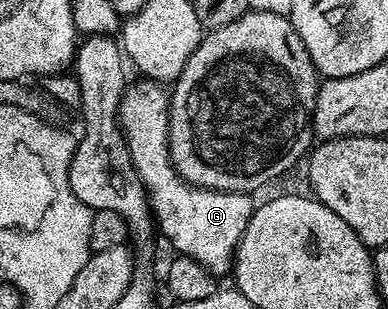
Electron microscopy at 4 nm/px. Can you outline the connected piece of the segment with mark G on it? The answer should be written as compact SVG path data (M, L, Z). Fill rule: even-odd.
M143 77L127 88L124 100L120 103L118 116L119 126L124 132L124 140L128 142L130 157L134 161L134 169L146 189L152 204L155 226L168 238L176 255L185 255L198 265L206 265L210 273L217 277L231 272L236 257L236 246L242 241L242 233L246 233L246 225L254 210L253 196L243 191L211 191L205 187L191 187L182 176L176 173L176 167L168 158L168 104L170 95L161 84Z

